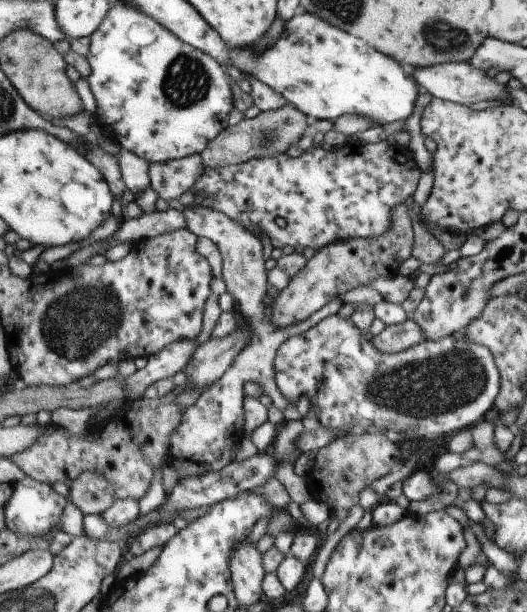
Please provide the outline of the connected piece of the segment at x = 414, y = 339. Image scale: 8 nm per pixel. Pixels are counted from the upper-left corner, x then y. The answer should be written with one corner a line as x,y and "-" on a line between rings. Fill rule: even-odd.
410,317
409,321
405,321
401,325
386,327
371,340
377,349
386,354
392,354
420,345
425,340
423,335
425,335
425,331
421,329
421,325

